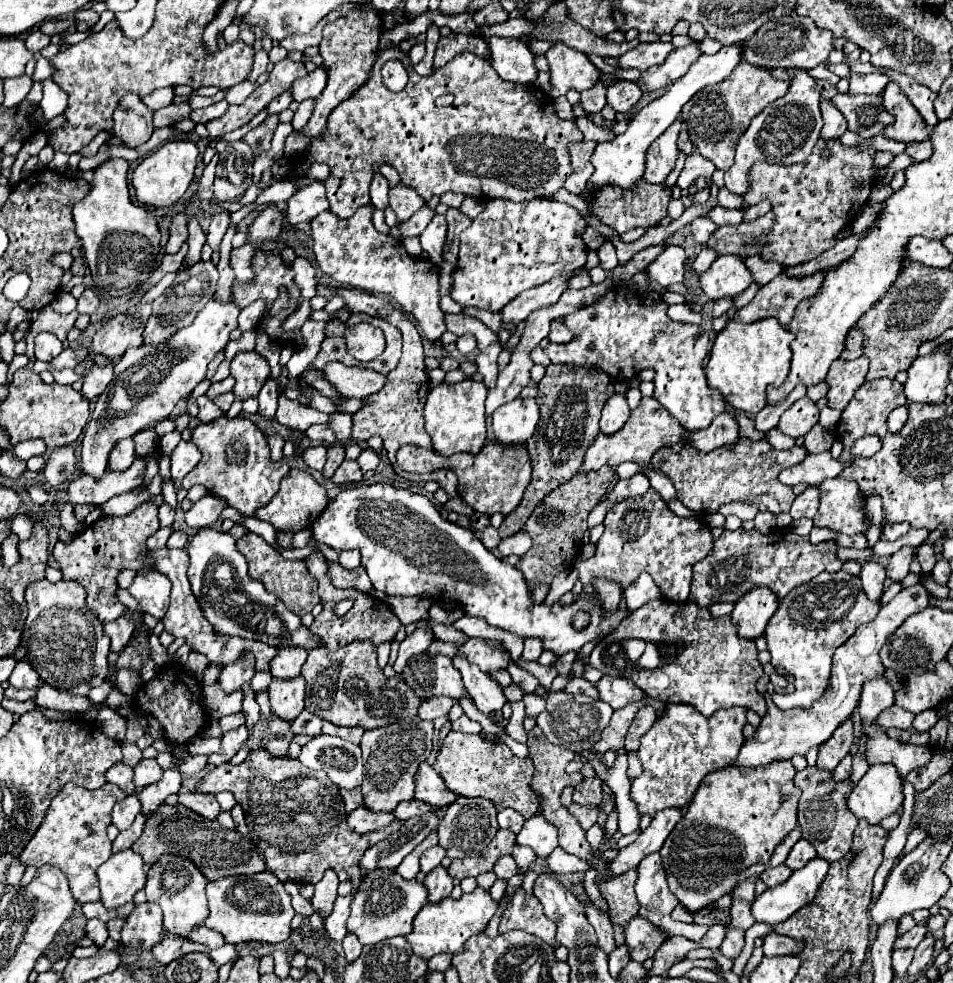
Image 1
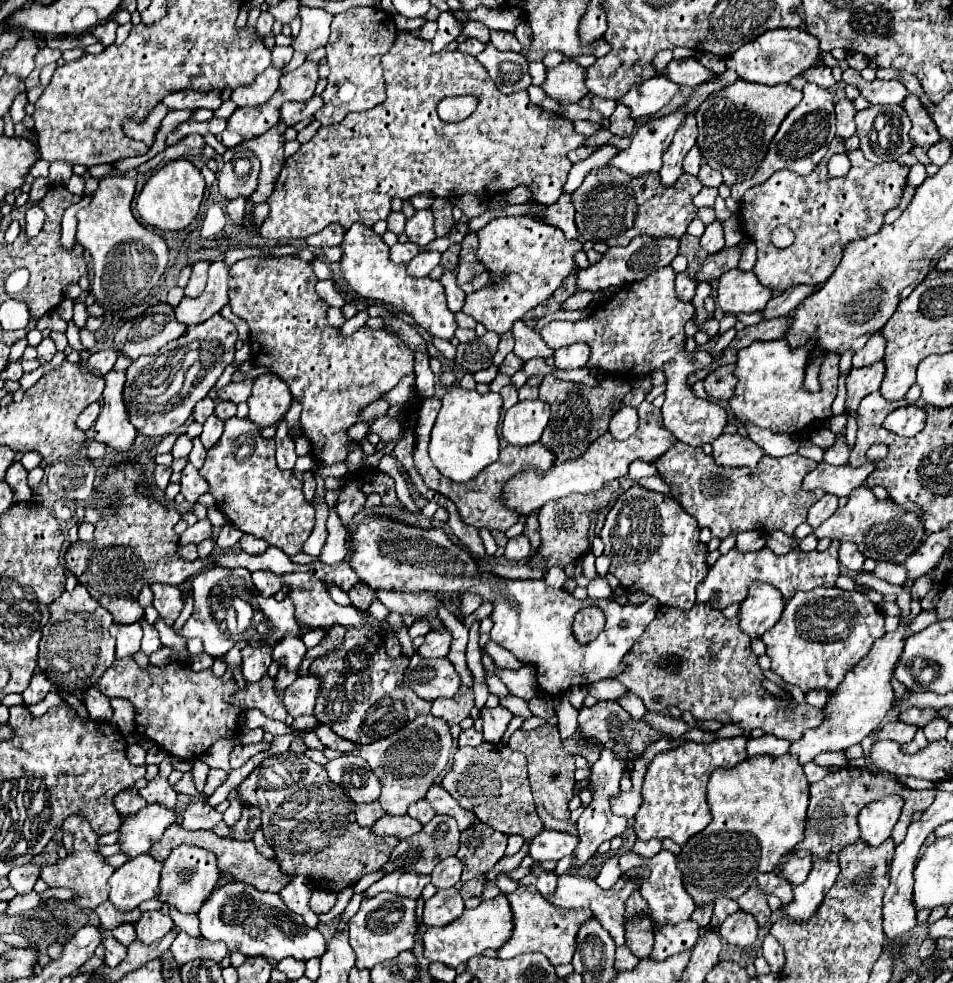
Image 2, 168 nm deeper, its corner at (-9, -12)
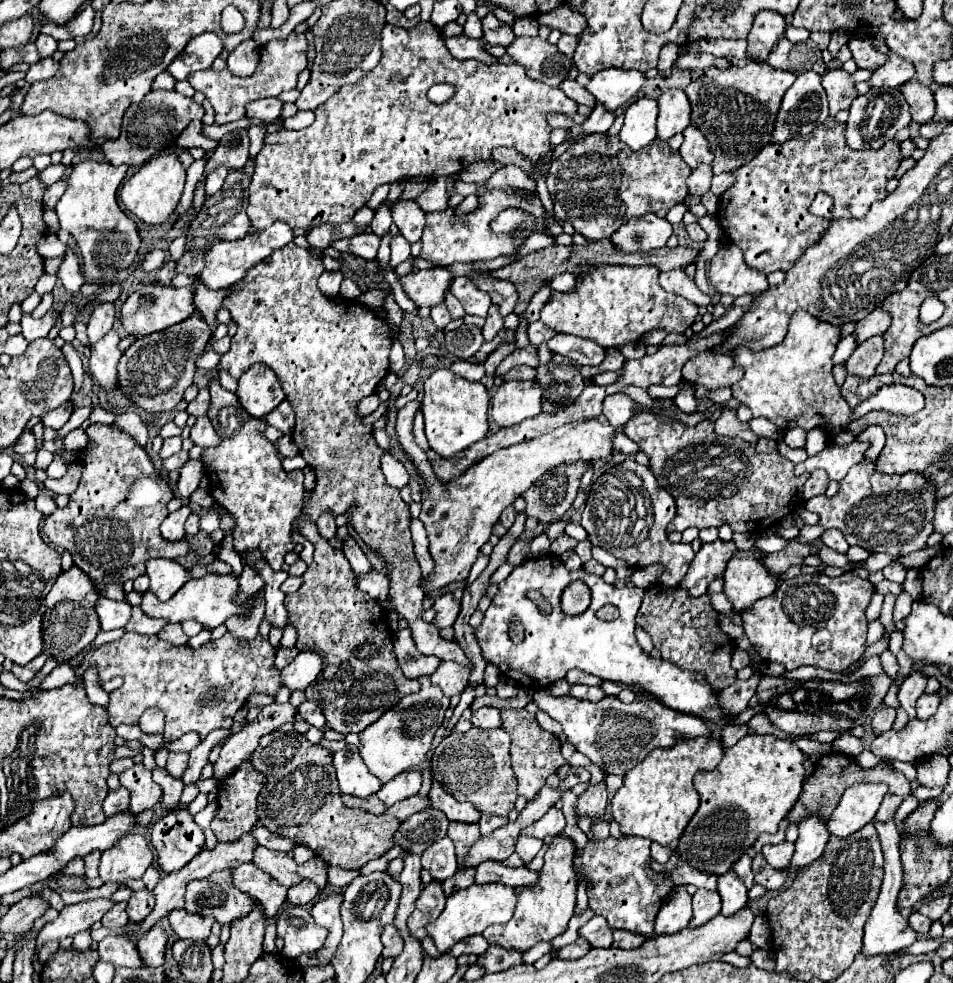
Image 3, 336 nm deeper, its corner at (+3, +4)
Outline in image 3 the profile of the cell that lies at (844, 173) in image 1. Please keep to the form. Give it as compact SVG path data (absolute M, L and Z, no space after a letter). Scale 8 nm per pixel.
M830 116L824 124L820 124L808 136L794 136L794 138L786 140L784 144L766 144L754 160L750 160L748 164L744 164L736 172L732 172L736 180L720 196L718 222L724 230L724 234L730 238L730 242L736 244L744 252L744 260L750 268L758 268L764 274L770 274L774 270L788 272L788 268L792 268L794 260L798 260L798 256L802 256L808 246L814 246L822 238L822 234L830 226L830 220L818 218L808 212L814 196L820 190L834 198L832 220L866 216L872 202L882 200L888 194L886 182L890 178L894 178L894 174L902 162L898 142L888 140L880 150L852 150L846 144L844 130L846 130L846 126L838 124Z

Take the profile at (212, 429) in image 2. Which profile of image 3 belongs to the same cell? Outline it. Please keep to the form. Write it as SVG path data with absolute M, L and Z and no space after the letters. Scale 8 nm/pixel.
M200 416L198 418L196 426L190 432L190 438L194 440L196 446L202 446L202 448L210 448L210 446L220 444L220 438L218 438L212 422L208 420L208 416Z

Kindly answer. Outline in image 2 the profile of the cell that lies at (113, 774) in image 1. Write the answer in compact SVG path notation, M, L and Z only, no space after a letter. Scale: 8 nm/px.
M126 788L126 790L122 790L122 792L116 794L114 806L116 806L116 810L118 810L122 816L126 816L126 814L134 814L134 812L138 812L140 808L144 808L144 806L146 806L146 800L138 794L136 788Z

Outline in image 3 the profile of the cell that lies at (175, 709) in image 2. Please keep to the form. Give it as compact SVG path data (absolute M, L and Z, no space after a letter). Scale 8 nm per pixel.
M126 632L120 640L104 644L98 650L90 652L86 660L78 666L78 670L86 670L88 664L96 664L102 682L108 682L114 676L124 678L124 684L108 694L110 700L106 712L110 726L116 728L120 724L138 724L138 718L144 714L144 710L148 710L150 706L158 706L166 714L164 740L178 740L186 732L196 732L200 740L204 740L216 728L230 728L234 724L232 716L238 708L242 708L242 704L252 692L266 692L270 696L276 696L282 682L280 672L274 668L274 654L274 646L262 634L256 634L252 640L240 640L232 638L232 634L226 632L220 640L210 640L200 648L192 650L190 646L174 646L170 642L164 642L158 636Z

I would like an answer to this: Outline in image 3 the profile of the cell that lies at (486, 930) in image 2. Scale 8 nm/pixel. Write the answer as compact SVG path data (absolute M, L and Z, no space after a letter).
M474 884L466 890L458 890L446 900L444 912L436 918L436 922L428 924L428 934L434 938L438 952L448 952L456 942L466 936L482 934L492 924L506 924L516 908L516 894L512 888L502 884Z

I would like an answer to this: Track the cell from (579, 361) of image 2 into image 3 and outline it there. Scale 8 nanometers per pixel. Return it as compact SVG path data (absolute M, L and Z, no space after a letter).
M556 334L552 340L548 340L548 348L580 366L600 366L606 356L606 350L598 344L592 344L592 340L584 340L570 334Z

